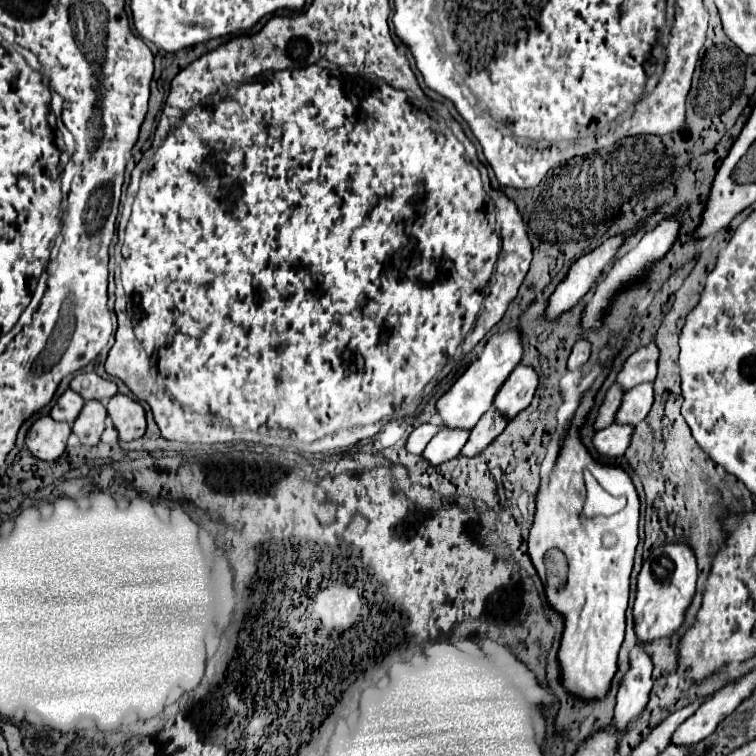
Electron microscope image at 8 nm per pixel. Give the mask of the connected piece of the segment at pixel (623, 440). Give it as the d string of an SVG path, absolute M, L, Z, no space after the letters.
M610 424L608 428L594 434L592 444L596 452L602 454L604 458L620 458L630 446L630 436L632 436L632 426Z

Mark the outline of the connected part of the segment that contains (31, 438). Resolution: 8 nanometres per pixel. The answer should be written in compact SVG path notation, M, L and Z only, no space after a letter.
M50 416L38 418L26 436L26 446L40 460L56 460L66 450L66 440L72 434L68 422L56 422Z

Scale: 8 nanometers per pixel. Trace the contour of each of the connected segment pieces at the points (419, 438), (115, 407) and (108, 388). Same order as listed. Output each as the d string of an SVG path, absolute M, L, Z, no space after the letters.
M420 424L418 428L414 428L406 440L406 450L410 454L420 454L424 450L424 446L430 442L430 438L440 430L442 426L438 424Z
M116 394L108 402L108 414L120 434L120 440L124 440L124 442L136 440L146 432L144 408L140 406L140 402L132 400L124 394Z
M96 372L74 376L74 380L70 382L70 388L74 392L78 392L86 400L96 398L96 400L102 400L102 402L110 400L118 392L118 388L116 388L114 382L100 378Z

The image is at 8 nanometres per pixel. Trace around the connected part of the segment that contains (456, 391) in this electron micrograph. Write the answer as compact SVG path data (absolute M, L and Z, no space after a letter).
M506 330L502 334L494 334L486 346L484 352L476 362L468 366L468 370L452 384L452 388L436 402L436 414L440 416L440 422L444 428L474 428L476 422L482 418L486 410L492 408L492 400L496 396L496 390L502 386L502 382L508 378L508 374L518 366L522 356L522 344L520 334L514 330Z

